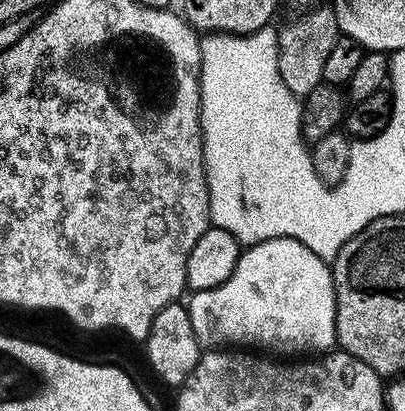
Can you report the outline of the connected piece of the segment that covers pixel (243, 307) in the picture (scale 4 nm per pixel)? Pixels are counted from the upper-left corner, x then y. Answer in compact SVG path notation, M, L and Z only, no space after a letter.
M265 239L262 243L247 246L228 281L211 291L195 291L189 297L192 329L199 344L206 349L237 345L242 349L271 347L274 351L326 353L336 343L336 297L331 264L316 257L308 245L295 239Z

